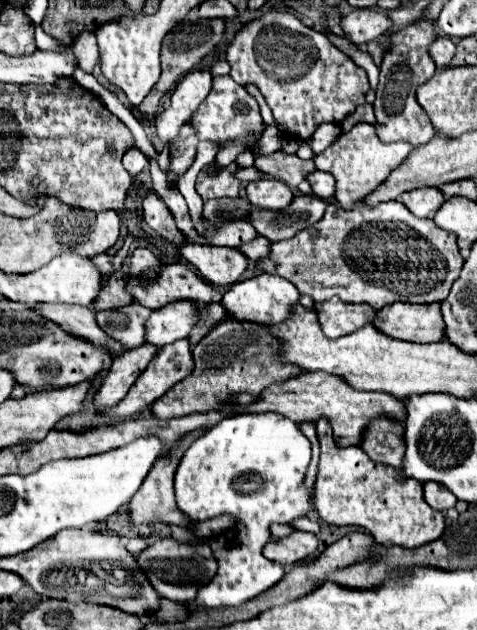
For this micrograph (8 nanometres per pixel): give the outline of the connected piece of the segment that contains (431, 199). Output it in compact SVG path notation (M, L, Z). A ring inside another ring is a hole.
M417 188L401 194L401 202L417 218L435 218L435 212L443 206L445 196L439 188Z

